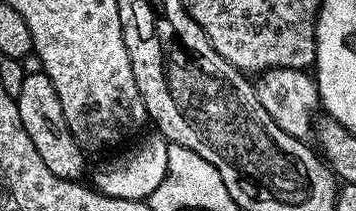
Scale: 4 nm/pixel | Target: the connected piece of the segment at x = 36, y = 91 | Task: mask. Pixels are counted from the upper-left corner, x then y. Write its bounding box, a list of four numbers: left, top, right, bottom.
[17,73,85,181]

